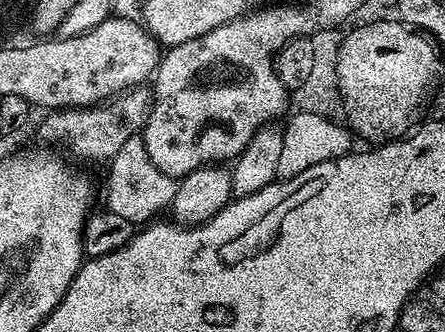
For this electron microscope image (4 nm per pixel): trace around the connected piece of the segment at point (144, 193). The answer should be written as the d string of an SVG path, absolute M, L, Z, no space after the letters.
M127 136L116 157L110 161L109 167L107 210L127 218L136 225L144 225L153 220L157 216L155 214L162 209L164 211L175 197L177 180L156 167L148 157L141 136Z

